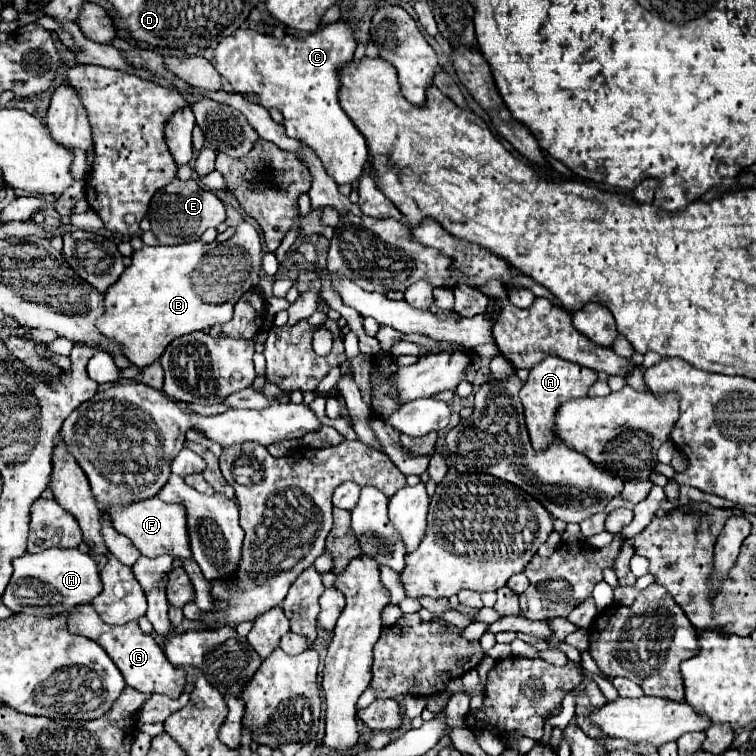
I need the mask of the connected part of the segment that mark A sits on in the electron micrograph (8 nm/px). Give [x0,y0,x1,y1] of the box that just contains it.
[520,355,598,449]

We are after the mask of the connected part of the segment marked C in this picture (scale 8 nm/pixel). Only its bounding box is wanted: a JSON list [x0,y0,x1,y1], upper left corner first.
[212,23,368,185]

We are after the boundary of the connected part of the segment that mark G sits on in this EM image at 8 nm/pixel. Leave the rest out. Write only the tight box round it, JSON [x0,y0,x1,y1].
[68,603,186,699]

